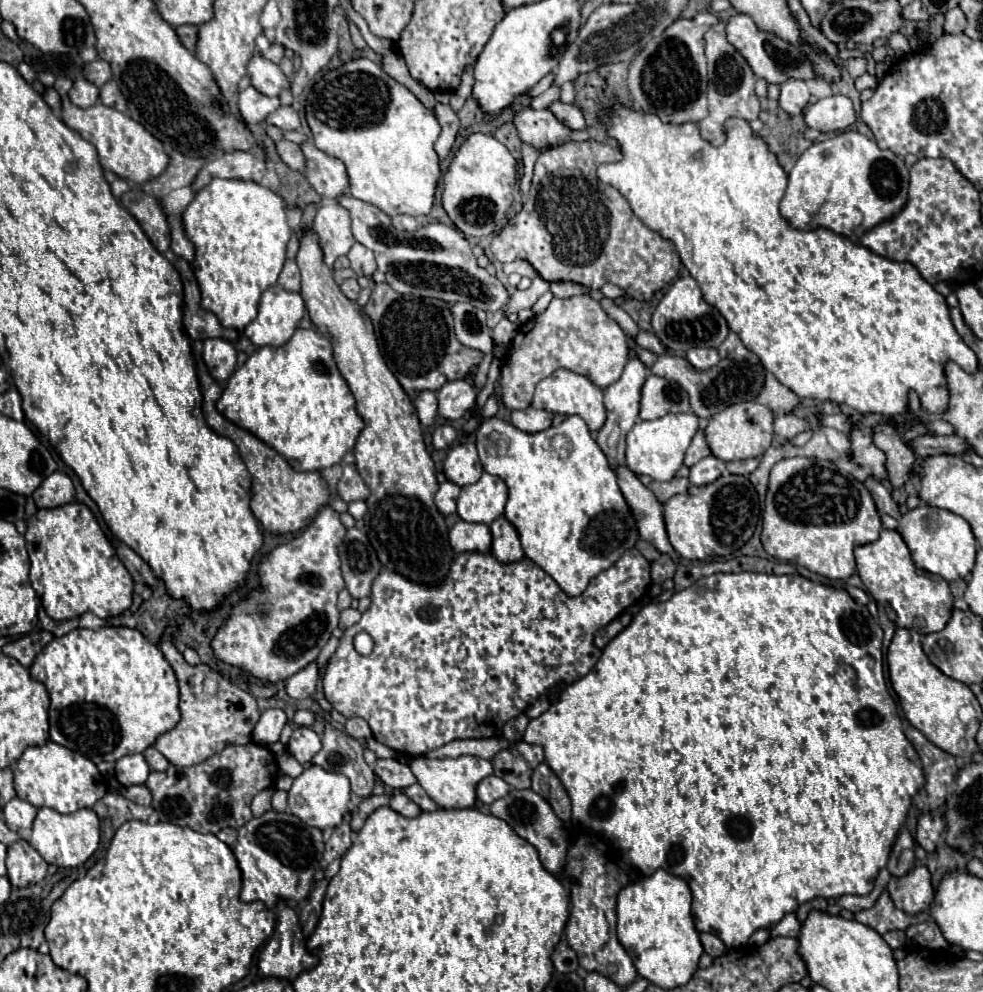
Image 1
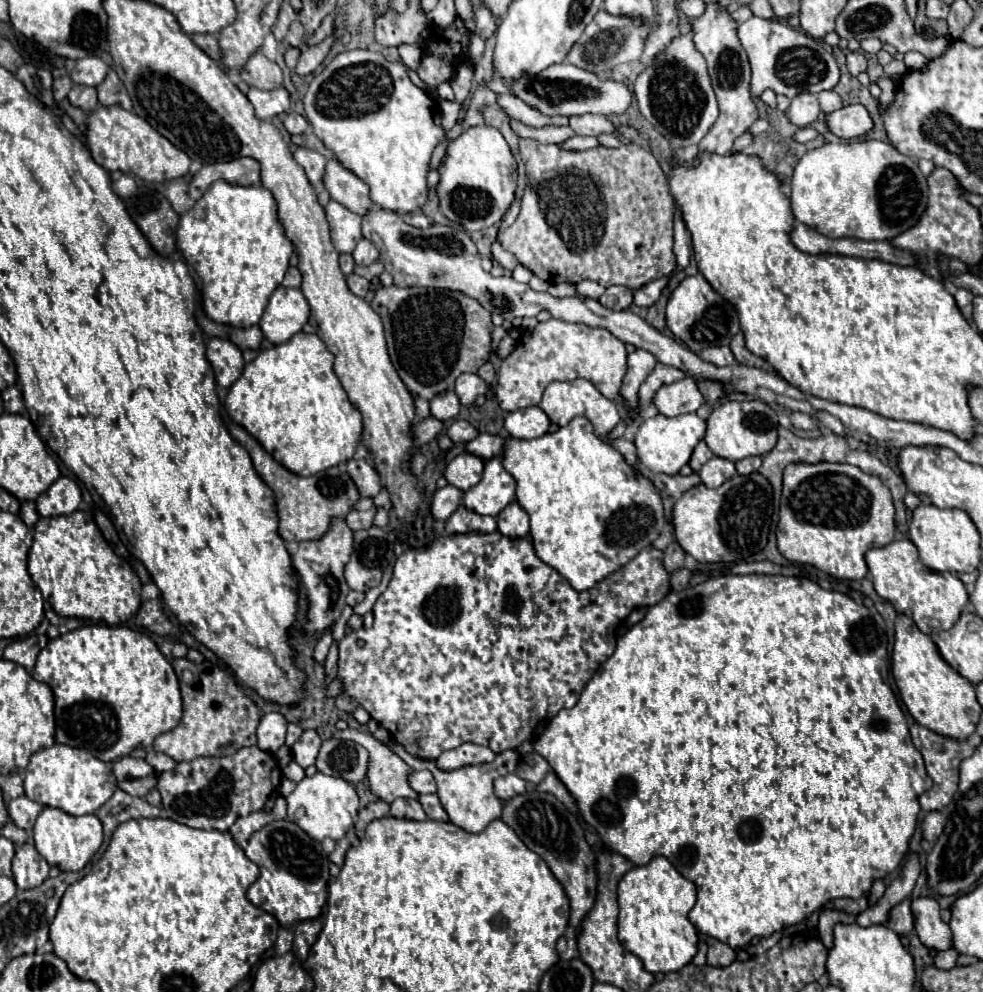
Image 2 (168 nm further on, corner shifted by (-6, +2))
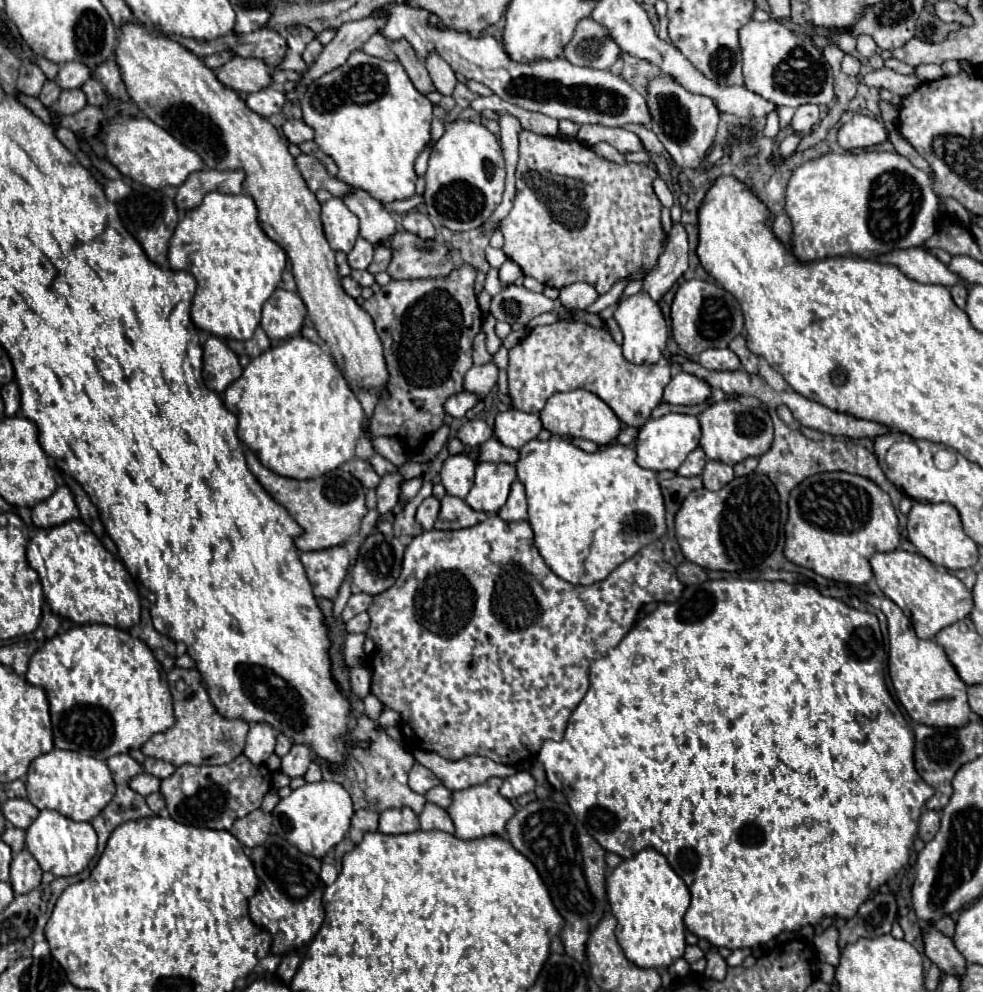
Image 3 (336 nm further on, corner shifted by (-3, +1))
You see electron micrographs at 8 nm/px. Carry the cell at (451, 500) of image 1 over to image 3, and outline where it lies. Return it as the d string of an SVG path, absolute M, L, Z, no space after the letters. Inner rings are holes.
M430 496L418 506L416 522L422 526L422 530L432 530L434 522L438 518L438 512L440 512L440 502L434 496Z

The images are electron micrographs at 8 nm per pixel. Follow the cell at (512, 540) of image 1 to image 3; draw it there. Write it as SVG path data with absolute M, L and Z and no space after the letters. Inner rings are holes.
M516 480L510 486L510 496L506 500L506 504L498 510L498 516L506 522L516 522L516 520L526 520L528 512L526 512L526 494L524 494L524 486L520 480Z

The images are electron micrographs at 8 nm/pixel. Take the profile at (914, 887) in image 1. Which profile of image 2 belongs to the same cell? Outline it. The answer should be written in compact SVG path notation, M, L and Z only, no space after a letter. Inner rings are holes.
M933 897L911 899L911 911L915 919L915 931L925 947L933 947L939 951L951 947L949 925L941 921L939 903Z

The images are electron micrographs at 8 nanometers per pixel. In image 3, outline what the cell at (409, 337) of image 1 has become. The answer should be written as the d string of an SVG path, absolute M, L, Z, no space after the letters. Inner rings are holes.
M460 264L448 276L440 278L414 278L414 280L390 280L382 286L362 308L372 316L376 332L384 346L386 368L390 372L388 384L378 398L372 416L374 436L400 438L412 454L420 452L426 440L444 424L444 402L448 396L464 390L464 374L472 368L472 340L482 328L482 312L476 302L474 282L478 270L470 264Z

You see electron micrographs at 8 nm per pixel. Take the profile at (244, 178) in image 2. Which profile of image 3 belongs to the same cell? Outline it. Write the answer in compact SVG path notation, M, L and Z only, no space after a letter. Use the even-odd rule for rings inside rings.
M200 170L186 178L174 198L180 210L194 210L208 192L242 194L242 170Z

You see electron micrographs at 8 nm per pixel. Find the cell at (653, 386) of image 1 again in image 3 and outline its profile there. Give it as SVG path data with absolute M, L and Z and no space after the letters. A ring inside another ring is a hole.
M678 372L670 384L664 388L664 402L676 404L676 406L694 406L704 404L712 396L712 388L706 380L690 374L690 372Z

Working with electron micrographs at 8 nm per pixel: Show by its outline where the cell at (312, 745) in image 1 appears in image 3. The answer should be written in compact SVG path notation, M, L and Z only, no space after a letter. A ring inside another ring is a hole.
M292 746L290 752L282 758L282 768L280 772L286 774L288 778L298 778L304 776L308 766L312 762L312 752L308 750L308 746Z

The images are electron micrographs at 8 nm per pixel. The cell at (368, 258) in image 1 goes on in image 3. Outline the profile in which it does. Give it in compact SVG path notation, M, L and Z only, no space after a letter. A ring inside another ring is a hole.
M358 238L352 252L348 252L348 264L350 264L350 268L366 270L372 262L372 256L374 256L374 246L368 240Z

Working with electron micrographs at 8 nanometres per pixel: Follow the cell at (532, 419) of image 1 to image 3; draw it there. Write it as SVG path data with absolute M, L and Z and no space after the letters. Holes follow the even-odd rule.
M516 408L500 412L494 422L494 438L508 448L522 448L538 436L542 422L538 414L528 414Z

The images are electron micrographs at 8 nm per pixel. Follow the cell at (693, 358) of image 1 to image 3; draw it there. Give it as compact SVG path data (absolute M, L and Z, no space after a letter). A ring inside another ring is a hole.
M728 348L704 350L698 356L698 364L702 364L706 370L712 370L712 372L726 372L726 370L734 372L734 370L742 368L738 356L732 350L728 350Z

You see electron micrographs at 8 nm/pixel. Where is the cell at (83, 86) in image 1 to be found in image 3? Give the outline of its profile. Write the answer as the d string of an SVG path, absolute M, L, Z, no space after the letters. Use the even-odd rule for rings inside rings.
M80 88L76 90L62 90L56 108L60 114L76 114L86 106L86 96Z

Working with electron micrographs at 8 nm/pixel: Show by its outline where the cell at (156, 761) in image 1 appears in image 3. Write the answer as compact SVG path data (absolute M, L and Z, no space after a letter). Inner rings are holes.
M146 758L144 762L144 770L160 780L168 778L174 774L174 766L170 762L164 762L164 760L158 760L158 758Z

